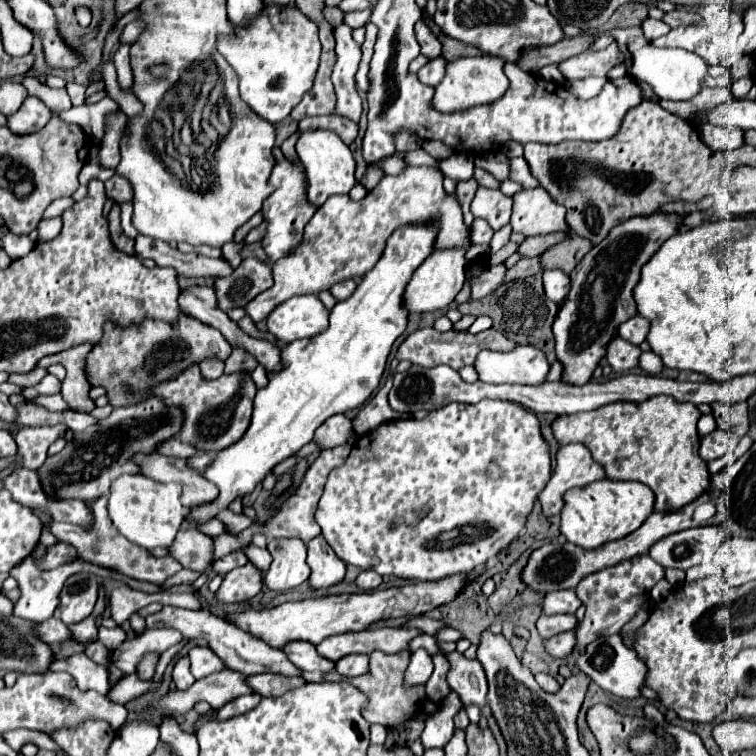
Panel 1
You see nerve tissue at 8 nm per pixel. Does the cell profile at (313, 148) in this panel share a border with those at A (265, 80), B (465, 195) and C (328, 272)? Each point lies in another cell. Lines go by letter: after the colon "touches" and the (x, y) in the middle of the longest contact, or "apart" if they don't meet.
A: apart
B: apart
C: touches (332, 196)

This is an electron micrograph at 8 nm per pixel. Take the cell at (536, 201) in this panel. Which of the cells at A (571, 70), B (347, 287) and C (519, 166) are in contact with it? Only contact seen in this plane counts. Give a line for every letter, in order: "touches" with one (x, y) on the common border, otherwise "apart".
A: apart
B: apart
C: touches (530, 188)

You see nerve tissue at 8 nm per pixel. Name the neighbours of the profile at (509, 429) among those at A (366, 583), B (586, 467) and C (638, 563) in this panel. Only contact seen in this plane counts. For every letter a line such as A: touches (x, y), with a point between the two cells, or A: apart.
A: touches (373, 570)
B: touches (546, 484)
C: apart

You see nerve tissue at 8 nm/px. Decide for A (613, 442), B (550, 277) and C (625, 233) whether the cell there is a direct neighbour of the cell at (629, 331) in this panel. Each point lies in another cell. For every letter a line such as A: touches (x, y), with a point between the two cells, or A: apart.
A: apart
B: apart
C: touches (624, 322)

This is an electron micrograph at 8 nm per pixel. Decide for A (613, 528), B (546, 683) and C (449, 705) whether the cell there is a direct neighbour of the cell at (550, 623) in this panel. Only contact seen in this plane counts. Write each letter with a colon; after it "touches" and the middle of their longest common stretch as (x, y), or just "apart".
A: apart
B: apart
C: apart

